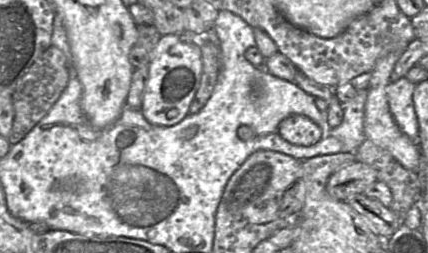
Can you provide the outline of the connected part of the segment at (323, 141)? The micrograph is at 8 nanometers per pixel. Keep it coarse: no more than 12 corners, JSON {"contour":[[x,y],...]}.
{"contour":[[368,88],[343,104],[344,118],[310,146],[279,148],[299,161],[355,152],[366,140]]}

